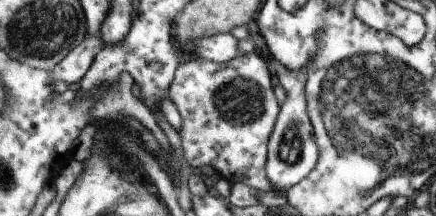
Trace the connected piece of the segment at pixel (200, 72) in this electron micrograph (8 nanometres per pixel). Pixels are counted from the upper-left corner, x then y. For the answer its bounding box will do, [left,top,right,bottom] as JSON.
[170,53,279,192]

